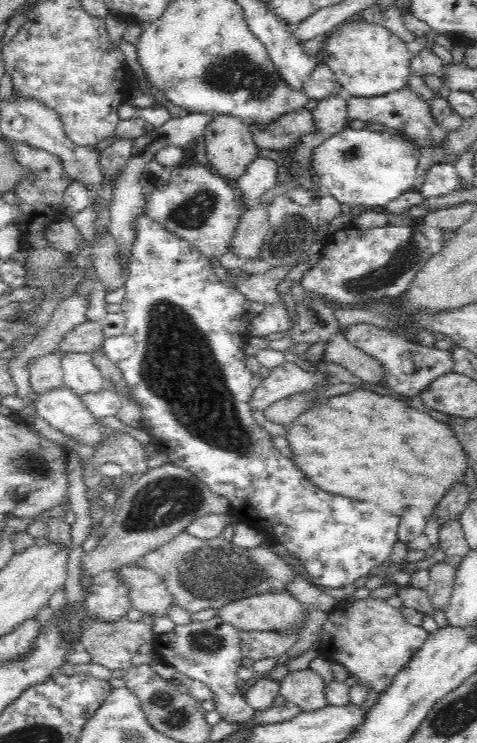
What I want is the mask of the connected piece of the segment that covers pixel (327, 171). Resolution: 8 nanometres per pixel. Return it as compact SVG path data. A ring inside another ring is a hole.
M345 128L314 150L312 172L319 176L326 194L330 194L340 204L351 205L355 210L385 208L415 184L421 156L418 147L413 140L396 132Z

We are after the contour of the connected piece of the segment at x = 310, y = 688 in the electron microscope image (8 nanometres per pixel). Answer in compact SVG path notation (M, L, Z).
M309 667L306 670L289 672L281 681L279 694L285 700L298 705L302 712L314 711L327 704L324 685L323 677Z

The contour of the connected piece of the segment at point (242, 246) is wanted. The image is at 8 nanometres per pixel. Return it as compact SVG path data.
M257 205L241 216L230 250L243 260L258 258L262 252L262 243L270 226L268 208L270 205Z

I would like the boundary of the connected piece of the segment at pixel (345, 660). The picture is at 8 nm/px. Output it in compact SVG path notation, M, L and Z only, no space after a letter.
M351 600L350 608L346 612L331 612L322 624L322 637L318 641L321 643L319 651L324 658L330 659L332 663L341 663L346 667L349 675L353 675L366 686L371 686L379 695L392 684L394 676L405 669L412 656L420 650L429 638L430 634L420 626L413 626L403 618L402 612L398 608L392 608L386 600Z

